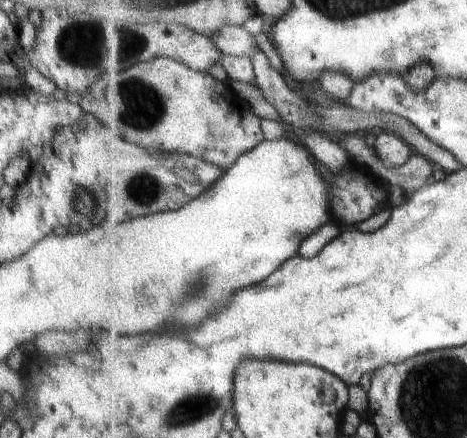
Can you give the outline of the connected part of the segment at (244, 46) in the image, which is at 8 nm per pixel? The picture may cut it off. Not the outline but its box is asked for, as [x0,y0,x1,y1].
[211,26,261,59]

